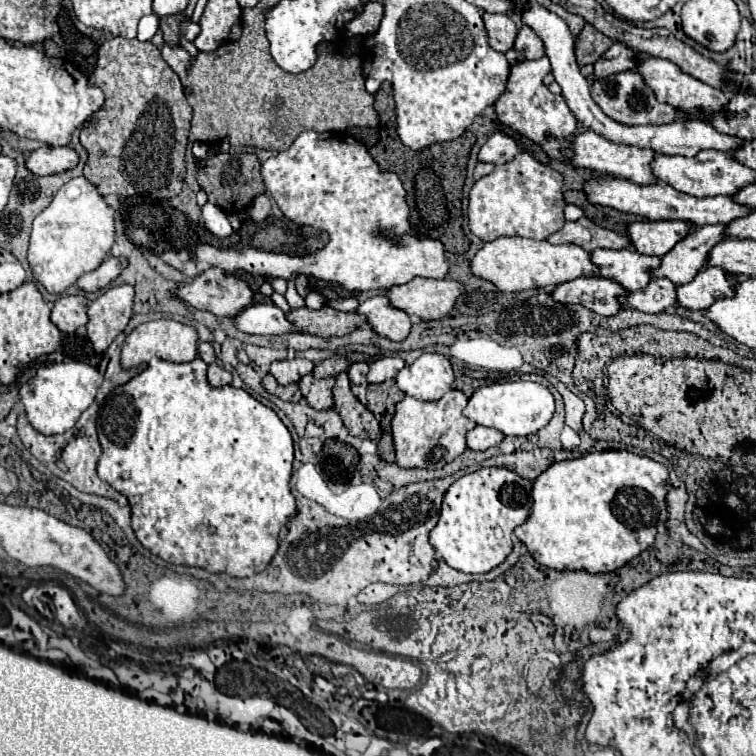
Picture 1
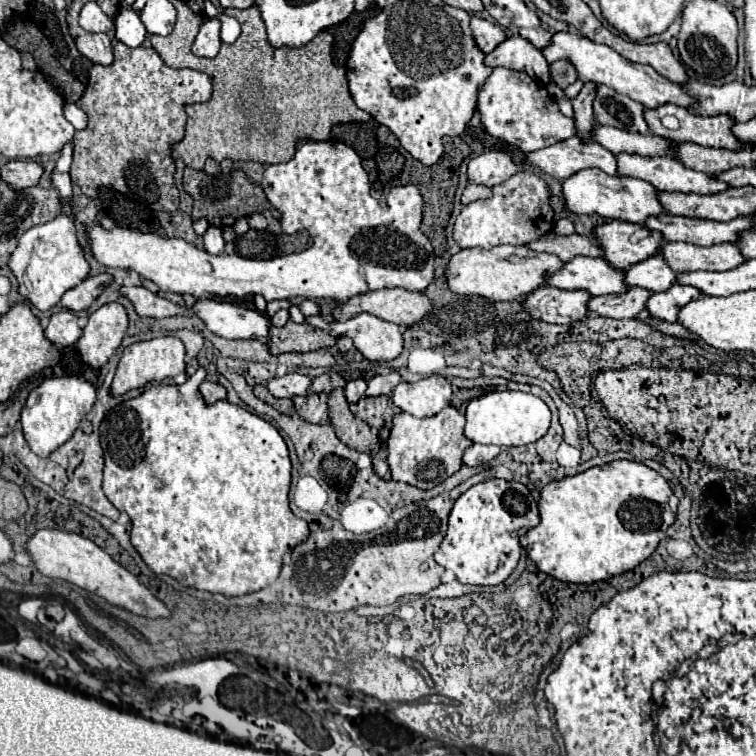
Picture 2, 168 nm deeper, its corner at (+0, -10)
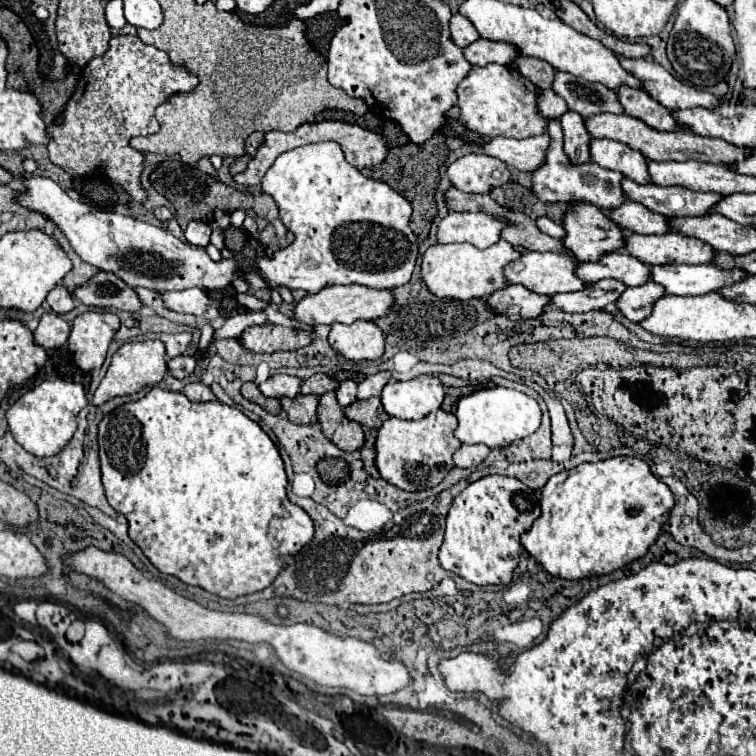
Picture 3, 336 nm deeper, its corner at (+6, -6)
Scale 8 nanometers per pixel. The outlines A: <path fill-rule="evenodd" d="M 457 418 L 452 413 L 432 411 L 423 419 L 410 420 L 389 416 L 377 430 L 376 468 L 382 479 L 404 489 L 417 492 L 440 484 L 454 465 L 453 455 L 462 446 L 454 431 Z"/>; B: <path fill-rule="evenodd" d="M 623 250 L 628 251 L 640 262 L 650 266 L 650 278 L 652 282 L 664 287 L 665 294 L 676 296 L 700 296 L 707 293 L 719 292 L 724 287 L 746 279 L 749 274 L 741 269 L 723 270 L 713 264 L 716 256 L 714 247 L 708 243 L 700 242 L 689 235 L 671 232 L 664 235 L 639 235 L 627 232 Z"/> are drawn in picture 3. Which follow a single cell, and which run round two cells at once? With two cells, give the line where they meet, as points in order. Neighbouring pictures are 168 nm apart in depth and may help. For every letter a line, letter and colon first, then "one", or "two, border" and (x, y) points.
A: one
B: two, border (712, 263), (671, 262), (656, 264), (650, 267)

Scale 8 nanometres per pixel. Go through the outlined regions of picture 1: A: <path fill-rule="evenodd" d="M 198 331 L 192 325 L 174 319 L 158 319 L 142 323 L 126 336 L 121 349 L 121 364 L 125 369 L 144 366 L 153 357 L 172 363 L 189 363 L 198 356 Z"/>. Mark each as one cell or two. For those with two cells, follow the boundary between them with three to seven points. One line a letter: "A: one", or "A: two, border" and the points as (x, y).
A: one

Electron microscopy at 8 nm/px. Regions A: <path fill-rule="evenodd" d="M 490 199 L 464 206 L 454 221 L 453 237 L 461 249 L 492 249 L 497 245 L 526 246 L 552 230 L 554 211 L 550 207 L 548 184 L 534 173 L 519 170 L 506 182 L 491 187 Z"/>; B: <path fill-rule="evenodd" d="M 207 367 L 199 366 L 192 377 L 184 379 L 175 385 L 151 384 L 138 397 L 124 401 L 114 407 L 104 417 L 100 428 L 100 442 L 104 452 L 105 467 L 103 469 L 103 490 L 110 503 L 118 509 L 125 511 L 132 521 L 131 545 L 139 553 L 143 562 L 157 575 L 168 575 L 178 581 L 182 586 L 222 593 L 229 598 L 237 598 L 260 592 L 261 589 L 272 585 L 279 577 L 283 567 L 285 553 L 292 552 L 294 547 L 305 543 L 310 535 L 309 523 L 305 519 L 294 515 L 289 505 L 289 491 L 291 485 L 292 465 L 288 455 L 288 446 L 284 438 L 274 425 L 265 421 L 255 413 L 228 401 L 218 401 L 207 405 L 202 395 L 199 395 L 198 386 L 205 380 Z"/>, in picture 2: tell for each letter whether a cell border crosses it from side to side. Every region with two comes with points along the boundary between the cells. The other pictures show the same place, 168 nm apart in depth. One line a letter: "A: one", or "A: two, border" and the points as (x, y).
A: one
B: one

